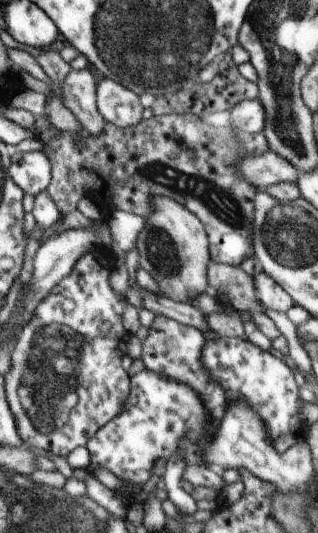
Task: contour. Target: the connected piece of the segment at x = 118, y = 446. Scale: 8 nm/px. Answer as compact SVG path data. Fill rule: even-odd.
M146 368L132 375L132 390L125 411L110 420L85 446L90 454L86 470L94 476L96 467L106 468L128 483L143 485L153 475L152 468L158 458L168 460L172 454L182 454L186 466L206 466L202 454L214 440L218 426L214 428L210 418L206 418L202 396L178 380Z

